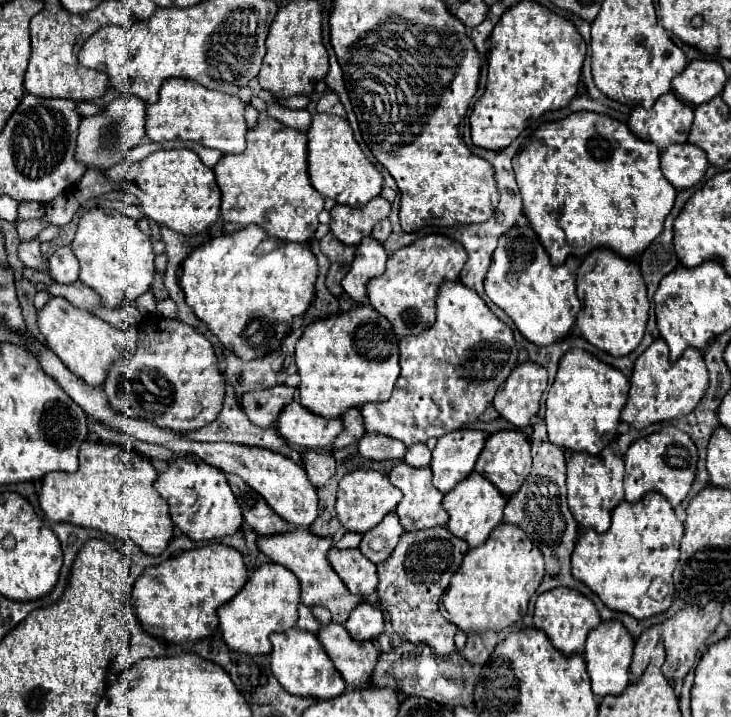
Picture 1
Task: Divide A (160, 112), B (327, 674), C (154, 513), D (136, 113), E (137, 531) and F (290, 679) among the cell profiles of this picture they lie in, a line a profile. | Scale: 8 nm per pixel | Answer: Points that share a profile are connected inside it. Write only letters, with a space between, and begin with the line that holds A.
A
B F
C E
D

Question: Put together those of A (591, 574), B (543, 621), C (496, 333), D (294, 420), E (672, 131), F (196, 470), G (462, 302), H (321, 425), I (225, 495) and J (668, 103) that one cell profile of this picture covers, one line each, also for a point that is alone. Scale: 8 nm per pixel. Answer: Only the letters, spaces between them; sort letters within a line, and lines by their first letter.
A
B
C G
D H
E J
F I

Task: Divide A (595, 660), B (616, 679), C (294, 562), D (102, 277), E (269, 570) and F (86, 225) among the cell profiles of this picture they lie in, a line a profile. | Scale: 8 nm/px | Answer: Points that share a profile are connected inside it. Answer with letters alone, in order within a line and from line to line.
A B
C
D F
E

